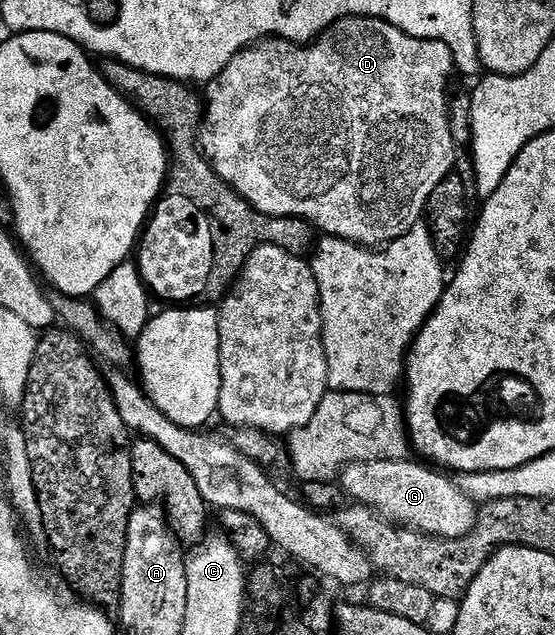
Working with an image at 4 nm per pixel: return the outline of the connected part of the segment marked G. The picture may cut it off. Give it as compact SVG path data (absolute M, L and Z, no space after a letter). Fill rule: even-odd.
M387 459L351 463L340 472L338 482L353 504L368 507L393 525L423 531L425 535L437 535L440 539L457 539L473 531L478 522L478 504L475 500L462 493L459 482L452 480L451 483L447 474L423 462L412 462L408 459Z

